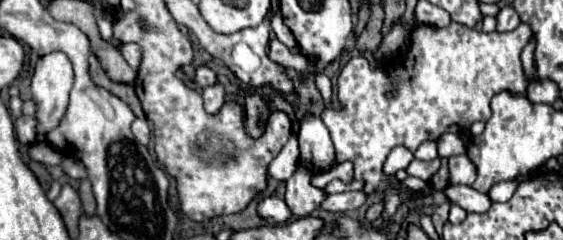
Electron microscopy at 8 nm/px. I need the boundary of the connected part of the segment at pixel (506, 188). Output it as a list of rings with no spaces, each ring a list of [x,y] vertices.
[[[504,181],[504,183],[498,183],[496,187],[492,187],[492,191],[488,193],[492,201],[508,201],[514,191],[518,187],[518,181]]]

